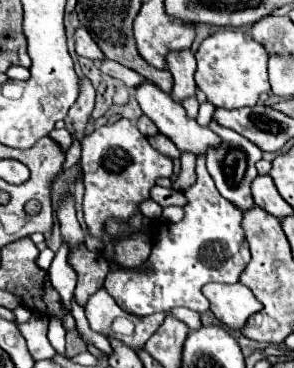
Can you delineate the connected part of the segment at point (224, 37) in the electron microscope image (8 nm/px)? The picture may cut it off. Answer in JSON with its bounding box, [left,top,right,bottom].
[195,29,271,109]

